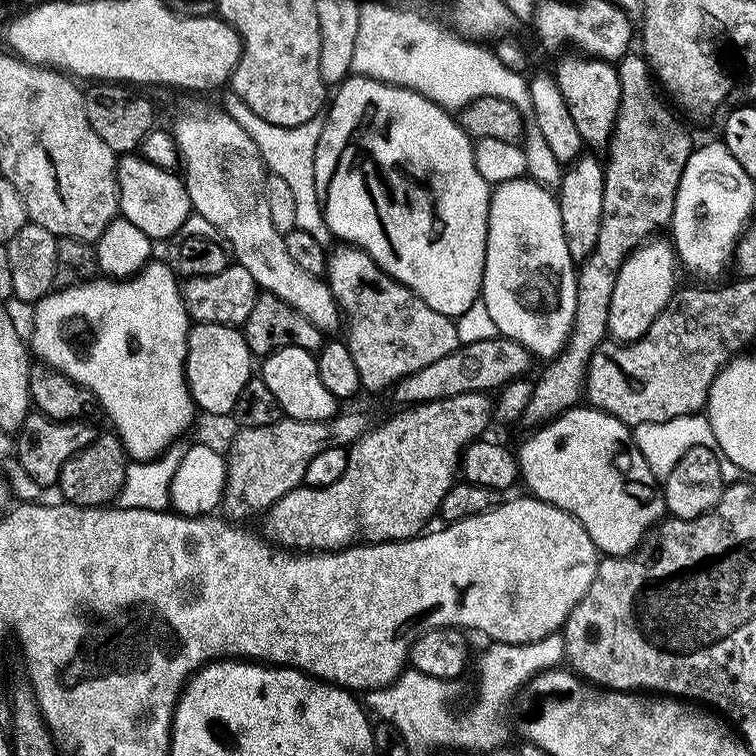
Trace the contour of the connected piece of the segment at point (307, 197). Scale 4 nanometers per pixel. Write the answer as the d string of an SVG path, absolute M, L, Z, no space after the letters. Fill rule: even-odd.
M226 90L221 95L223 95L219 103L221 110L250 134L263 156L265 167L290 186L291 193L294 194L296 227L306 230L306 234L318 238L318 242L322 242L325 246L331 245L334 237L324 221L324 209L314 182L314 154L317 152L318 139L324 129L323 121L312 120L296 127L274 126L250 110L242 102L242 98L238 98L238 94Z

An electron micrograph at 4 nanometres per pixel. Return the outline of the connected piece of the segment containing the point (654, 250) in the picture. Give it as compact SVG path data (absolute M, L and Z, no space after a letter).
M649 238L638 245L622 262L618 278L614 282L614 294L610 294L610 322L608 336L616 342L637 340L650 330L650 322L662 314L666 302L670 302L672 293L678 287L676 268L678 257L673 245L667 239Z

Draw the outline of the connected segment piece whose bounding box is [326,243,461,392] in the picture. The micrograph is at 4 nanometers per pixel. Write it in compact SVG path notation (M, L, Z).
M345 243L336 247L328 253L326 281L346 321L346 328L348 324L346 343L351 356L354 357L354 363L358 365L361 389L368 391L369 388L372 392L380 392L383 388L384 391L391 389L392 385L406 378L406 374L422 370L422 366L430 366L430 362L438 362L438 358L446 358L446 354L460 347L461 342L453 317L439 314L433 307L427 306L422 298L418 298L418 294L414 294L409 288L402 286L402 282L386 274L386 270L382 270L378 262L374 262L374 258L370 258L370 254L360 248Z

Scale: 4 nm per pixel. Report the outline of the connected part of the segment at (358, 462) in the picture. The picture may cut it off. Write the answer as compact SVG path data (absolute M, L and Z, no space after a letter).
M467 392L466 394L458 394L454 398L408 406L397 411L400 413L393 420L388 420L385 424L378 425L377 428L376 425L369 427L367 434L352 443L351 448L347 449L348 461L346 462L346 468L336 482L331 482L330 486L322 486L321 488L301 486L290 494L283 496L277 504L273 504L271 508L267 509L265 516L268 517L264 520L264 528L262 527L263 535L271 543L285 550L299 550L302 552L339 552L342 548L350 548L359 545L361 542L365 544L382 544L394 540L411 540L413 536L421 535L429 527L428 519L431 516L435 517L439 513L442 498L446 498L446 490L450 490L450 486L456 483L460 458L464 454L464 449L487 433L484 431L487 430L488 424L490 425L492 420L492 406L493 401L485 393Z

